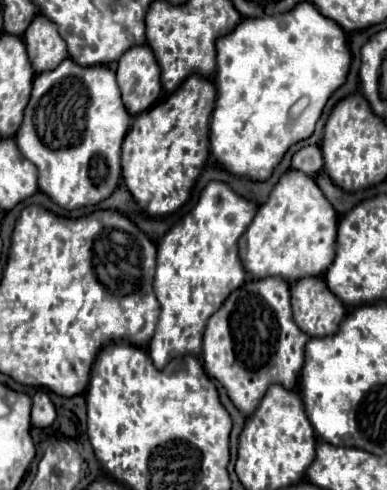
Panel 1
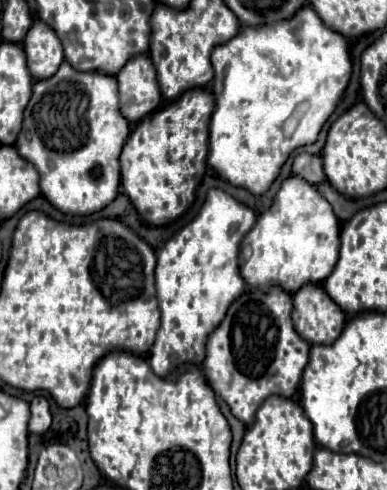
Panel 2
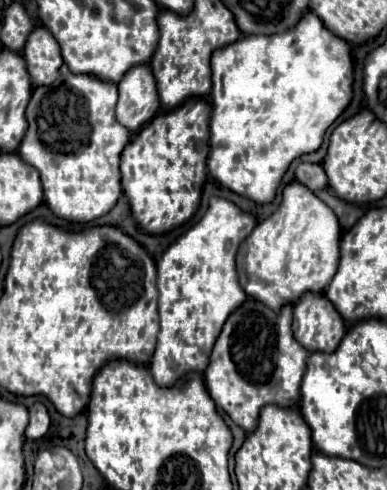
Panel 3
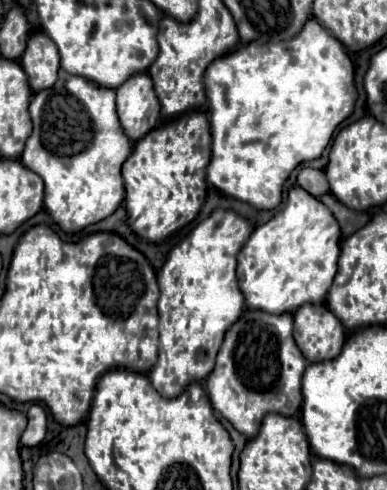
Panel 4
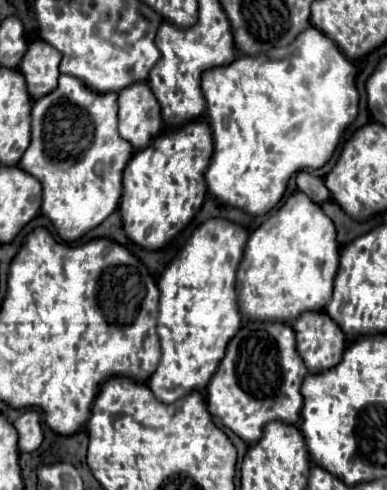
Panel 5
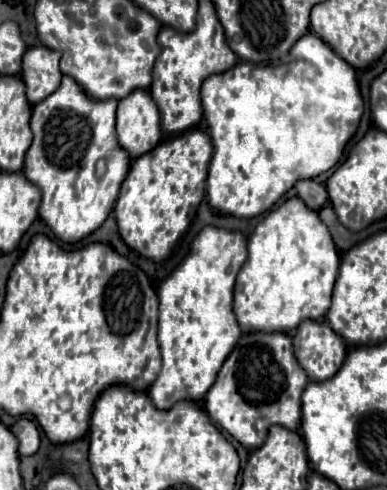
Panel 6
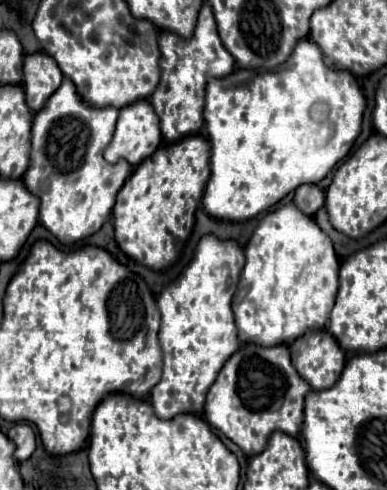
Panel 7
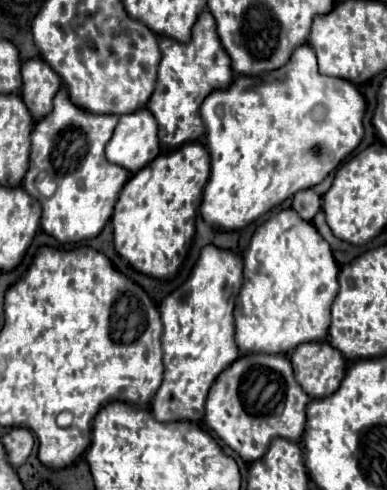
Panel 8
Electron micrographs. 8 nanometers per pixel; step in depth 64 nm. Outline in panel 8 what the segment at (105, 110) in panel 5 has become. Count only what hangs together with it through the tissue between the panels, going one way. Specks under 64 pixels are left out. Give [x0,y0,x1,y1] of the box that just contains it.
[22,88,130,244]

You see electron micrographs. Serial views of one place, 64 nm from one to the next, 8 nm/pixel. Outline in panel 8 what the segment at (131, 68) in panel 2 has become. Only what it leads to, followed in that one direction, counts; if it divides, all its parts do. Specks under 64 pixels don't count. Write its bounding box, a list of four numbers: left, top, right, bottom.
[106,108,160,174]

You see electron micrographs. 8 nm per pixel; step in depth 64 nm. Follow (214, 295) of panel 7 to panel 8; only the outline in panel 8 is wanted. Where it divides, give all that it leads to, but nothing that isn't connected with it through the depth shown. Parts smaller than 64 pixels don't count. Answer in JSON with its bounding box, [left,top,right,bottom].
[150,244,242,422]

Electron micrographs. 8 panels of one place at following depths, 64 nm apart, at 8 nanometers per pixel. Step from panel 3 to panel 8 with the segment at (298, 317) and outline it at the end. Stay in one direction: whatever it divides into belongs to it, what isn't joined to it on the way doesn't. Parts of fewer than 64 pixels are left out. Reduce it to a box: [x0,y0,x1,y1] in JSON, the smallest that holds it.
[290,340,346,398]

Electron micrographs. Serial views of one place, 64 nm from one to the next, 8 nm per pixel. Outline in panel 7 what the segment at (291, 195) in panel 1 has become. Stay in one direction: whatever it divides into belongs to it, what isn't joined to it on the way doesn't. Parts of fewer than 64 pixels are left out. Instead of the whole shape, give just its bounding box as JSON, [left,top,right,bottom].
[232,202,338,346]

